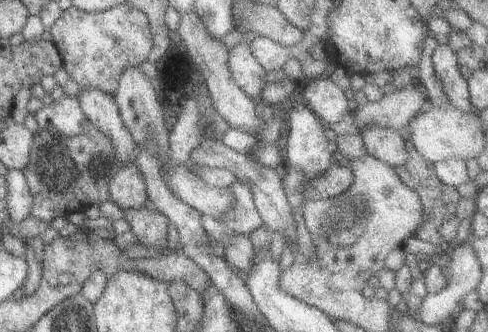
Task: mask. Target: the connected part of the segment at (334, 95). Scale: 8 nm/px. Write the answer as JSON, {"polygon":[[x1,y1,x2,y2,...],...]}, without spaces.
{"polygon":[[329,76,306,80,302,88,306,105,326,126,339,122,350,111,344,91]]}

